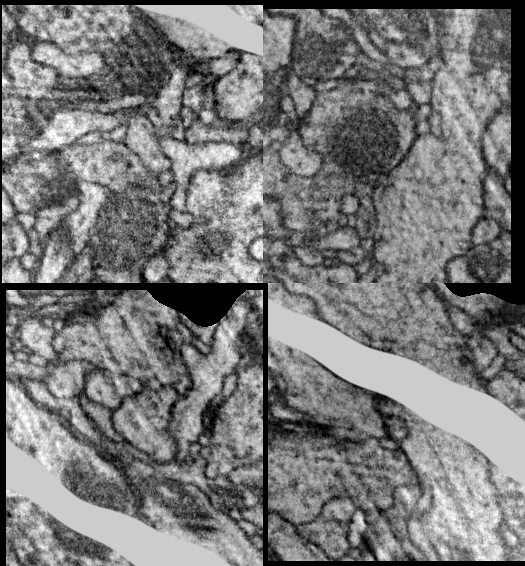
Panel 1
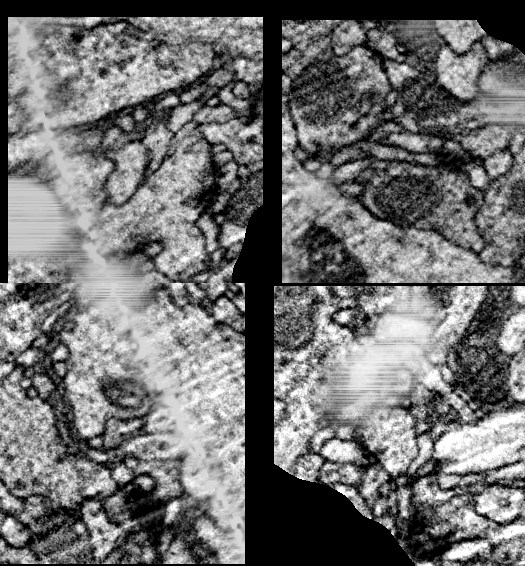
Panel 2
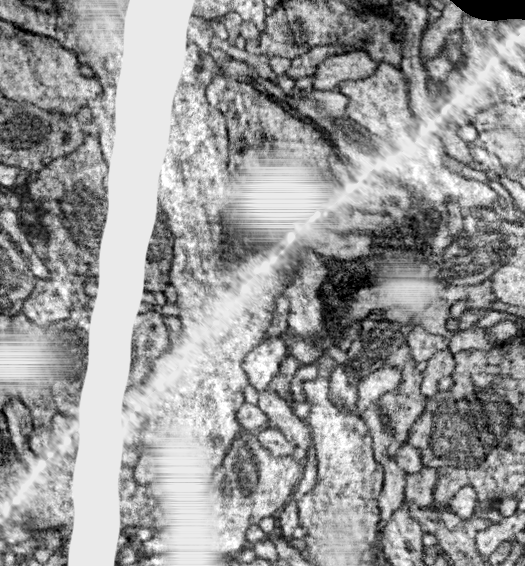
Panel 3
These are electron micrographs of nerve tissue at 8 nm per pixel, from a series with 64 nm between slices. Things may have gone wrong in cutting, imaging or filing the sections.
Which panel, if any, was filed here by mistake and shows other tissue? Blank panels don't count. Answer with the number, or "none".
none

